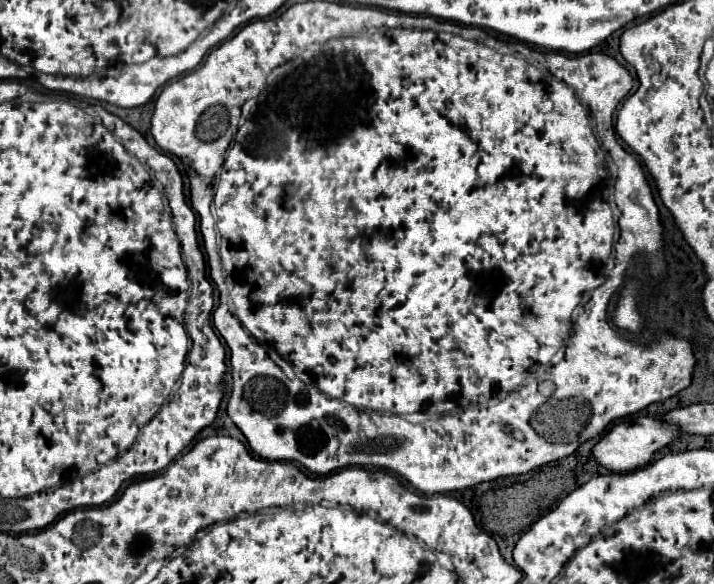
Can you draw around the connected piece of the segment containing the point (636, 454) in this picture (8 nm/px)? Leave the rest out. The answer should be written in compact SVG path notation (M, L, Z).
M638 417L638 421L634 423L620 423L616 427L612 427L594 447L592 447L592 455L594 459L606 467L612 473L622 473L622 471L632 471L636 467L646 465L652 455L666 447L672 439L676 439L680 435L680 429L674 425L666 425L654 417Z

